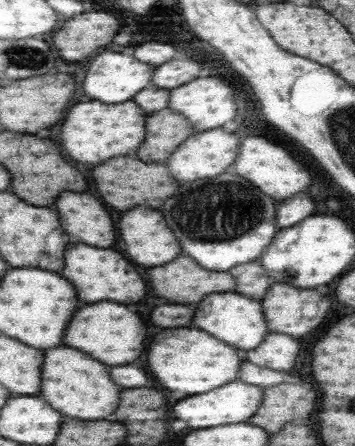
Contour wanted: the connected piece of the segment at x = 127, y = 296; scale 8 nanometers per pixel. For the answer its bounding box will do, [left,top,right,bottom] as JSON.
[64,243,148,303]

